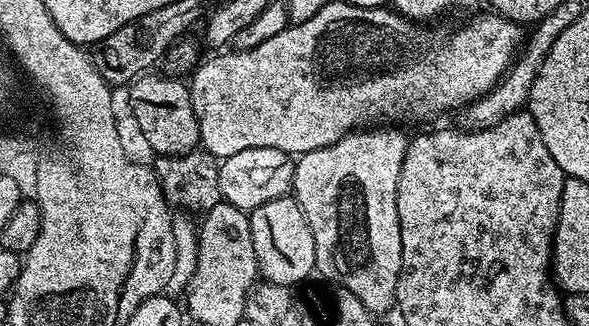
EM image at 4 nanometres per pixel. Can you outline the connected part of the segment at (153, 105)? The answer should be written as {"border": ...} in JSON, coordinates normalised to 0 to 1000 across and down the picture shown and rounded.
{"border":[[[243,227],[219,261],[221,331],[251,451],[268,479],[304,479],[338,451],[333,337],[326,337],[323,273],[289,233]]]}

